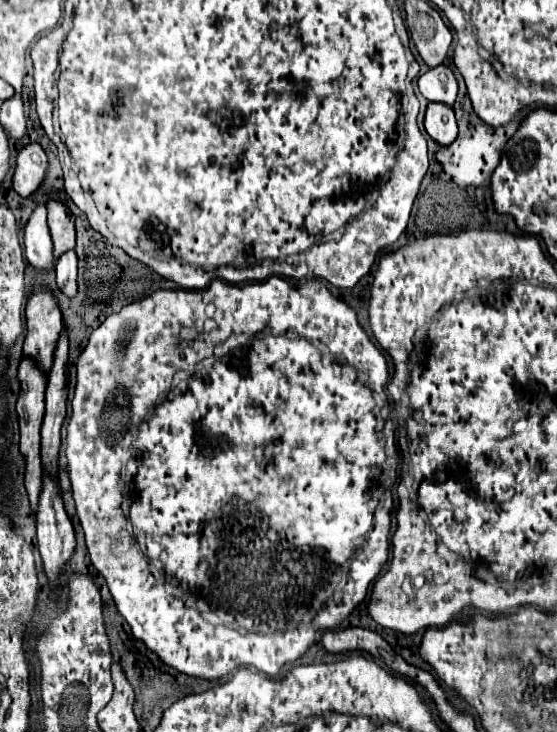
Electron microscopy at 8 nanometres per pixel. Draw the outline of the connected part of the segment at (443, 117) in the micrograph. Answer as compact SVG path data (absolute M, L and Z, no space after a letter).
M429 103L425 115L425 129L435 143L451 145L457 139L457 123L453 109L441 107L441 103Z

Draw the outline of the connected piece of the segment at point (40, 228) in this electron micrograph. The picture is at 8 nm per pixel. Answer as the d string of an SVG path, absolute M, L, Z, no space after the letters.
M37 205L25 227L25 257L35 269L43 273L53 269L55 265L53 243L47 227L47 209L43 205Z

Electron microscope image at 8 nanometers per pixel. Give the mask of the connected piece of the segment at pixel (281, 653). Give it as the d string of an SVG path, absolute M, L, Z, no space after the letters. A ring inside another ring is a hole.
M273 275L271 279L267 279L265 283L247 283L247 285L231 285L231 283L225 283L221 279L215 279L205 291L185 291L185 289L159 289L155 291L153 295L141 299L141 301L135 301L127 307L123 307L119 313L113 313L109 315L89 337L89 343L87 347L83 349L83 353L79 355L76 363L77 369L77 383L75 385L75 393L73 401L71 401L71 419L69 419L69 425L67 425L67 447L65 447L65 453L67 453L67 471L69 471L69 479L71 479L71 489L73 489L73 499L75 499L75 509L77 509L77 517L81 521L81 527L85 531L85 541L87 541L87 551L89 551L89 557L91 557L91 563L93 567L99 571L99 575L105 577L107 581L107 587L113 595L113 601L117 605L117 613L129 623L131 627L131 633L135 639L143 641L145 647L149 647L151 653L155 653L167 667L173 667L175 671L179 673L185 673L189 677L197 677L197 679L207 679L207 681L217 681L221 677L225 677L227 673L239 669L239 667L255 667L257 671L263 671L267 673L269 677L277 677L281 675L283 667L289 665L289 663L295 663L299 657L303 657L307 653L307 649L315 643L315 633L321 629L321 631L329 631L329 629L335 629L337 625L341 625L349 615L351 611L367 597L367 591L369 591L369 585L377 579L377 575L381 573L381 569L385 567L387 563L387 557L389 557L389 531L391 531L391 511L393 511L393 493L391 493L391 487L393 487L393 477L387 477L387 457L385 457L385 435L383 435L383 419L389 418L390 410L387 405L387 397L385 397L385 381L389 379L389 365L387 365L387 359L385 355L373 345L373 341L367 337L367 333L363 331L363 327L359 325L357 321L357 313L353 307L349 307L345 301L333 297L329 293L329 289L325 287L323 281L319 279L307 279L307 281L287 281L287 279L281 279L277 275ZM205 303L213 303L215 305L215 315L213 315L213 321L217 323L217 327L227 327L229 331L241 331L241 333L247 333L249 339L255 339L255 341L249 341L247 347L239 349L241 355L247 355L247 357L231 357L227 355L223 359L223 365L213 365L209 369L209 373L201 373L199 379L191 379L191 389L181 393L181 391L171 391L171 377L173 373L181 367L181 349L179 349L179 329L181 327L195 327L195 309L197 313L201 313L201 309L205 307ZM359 371L367 371L367 381L361 381L359 379ZM375 397L379 401L383 401L381 413L379 413L379 407L375 403ZM127 461L135 461L135 471L131 473L131 485L133 485L133 491L131 491L131 497L129 497L129 515L126 516L121 508L123 501L123 481L121 481L121 469L125 467ZM381 487L387 489L387 497L389 499L377 499L377 495L381 495Z

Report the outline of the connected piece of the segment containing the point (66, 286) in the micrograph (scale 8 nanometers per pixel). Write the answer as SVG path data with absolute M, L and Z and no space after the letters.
M67 251L67 255L61 255L55 265L57 271L57 287L63 295L75 297L77 293L77 255L75 251Z

